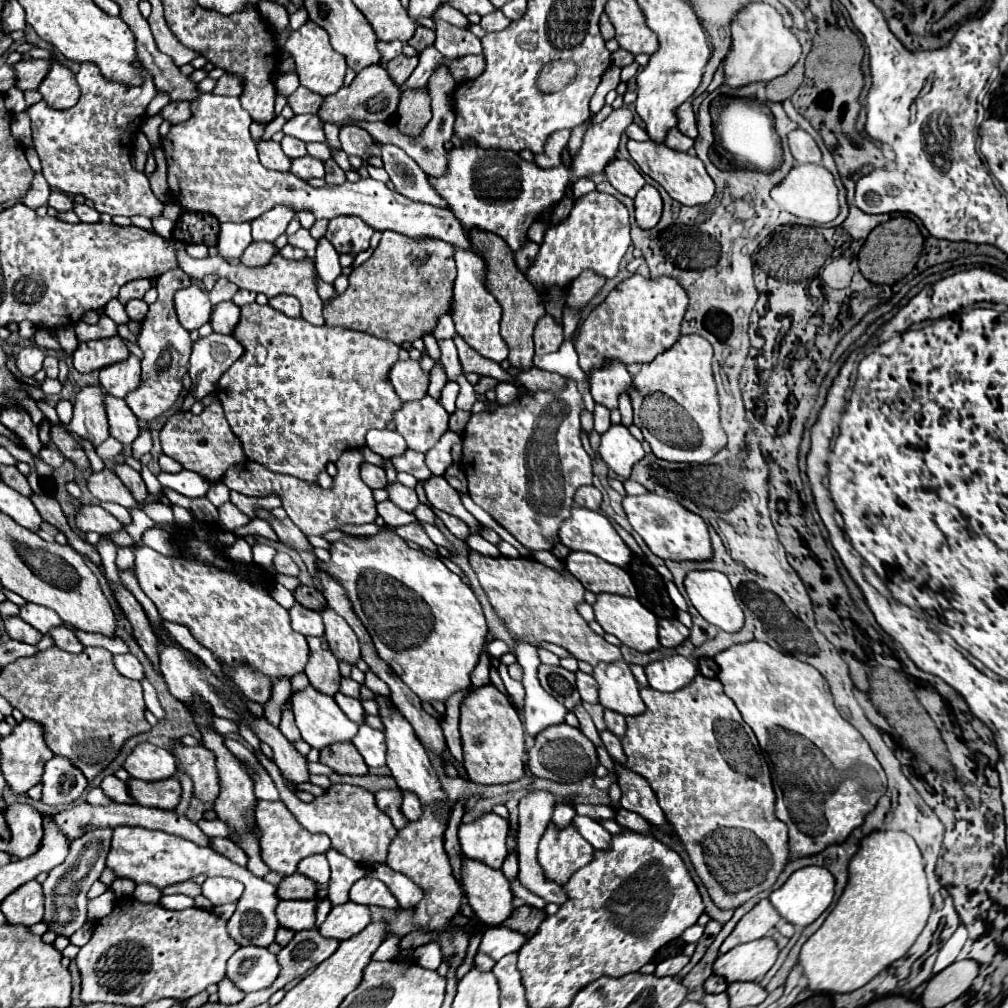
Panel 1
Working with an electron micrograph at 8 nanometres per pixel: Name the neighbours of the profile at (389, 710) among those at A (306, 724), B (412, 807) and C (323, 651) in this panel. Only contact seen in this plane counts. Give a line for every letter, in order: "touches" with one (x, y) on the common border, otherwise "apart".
A: apart
B: touches (415, 793)
C: apart

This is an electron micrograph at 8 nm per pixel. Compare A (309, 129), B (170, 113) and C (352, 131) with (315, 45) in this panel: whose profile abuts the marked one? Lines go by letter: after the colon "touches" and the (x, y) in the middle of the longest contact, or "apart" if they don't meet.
A: apart
B: apart
C: apart

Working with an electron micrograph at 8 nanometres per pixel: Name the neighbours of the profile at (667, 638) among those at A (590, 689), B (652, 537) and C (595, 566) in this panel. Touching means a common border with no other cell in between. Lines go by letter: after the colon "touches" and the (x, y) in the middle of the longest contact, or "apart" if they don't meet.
A: apart
B: apart
C: apart

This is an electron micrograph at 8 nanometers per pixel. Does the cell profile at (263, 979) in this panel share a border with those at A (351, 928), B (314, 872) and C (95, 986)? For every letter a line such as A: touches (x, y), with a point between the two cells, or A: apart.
A: apart
B: apart
C: touches (228, 959)

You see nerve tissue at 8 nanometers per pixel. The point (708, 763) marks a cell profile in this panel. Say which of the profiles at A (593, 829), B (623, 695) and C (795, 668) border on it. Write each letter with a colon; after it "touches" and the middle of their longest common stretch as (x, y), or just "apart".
A: apart
B: touches (642, 702)
C: touches (763, 757)

